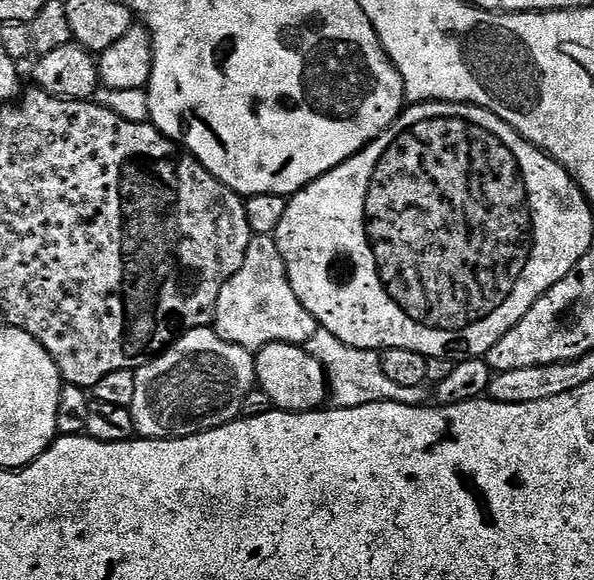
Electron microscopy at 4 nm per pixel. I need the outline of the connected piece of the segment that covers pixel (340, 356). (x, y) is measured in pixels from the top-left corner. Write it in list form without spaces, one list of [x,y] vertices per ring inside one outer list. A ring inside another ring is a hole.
[[[320,328],[311,336],[307,349],[315,360],[325,369],[325,377],[329,380],[329,394],[334,407],[346,410],[347,408],[361,408],[363,404],[376,402],[398,402],[416,408],[426,401],[425,386],[403,388],[403,384],[395,384],[395,380],[383,372],[380,353],[376,350],[360,350],[343,344],[331,332]]]

